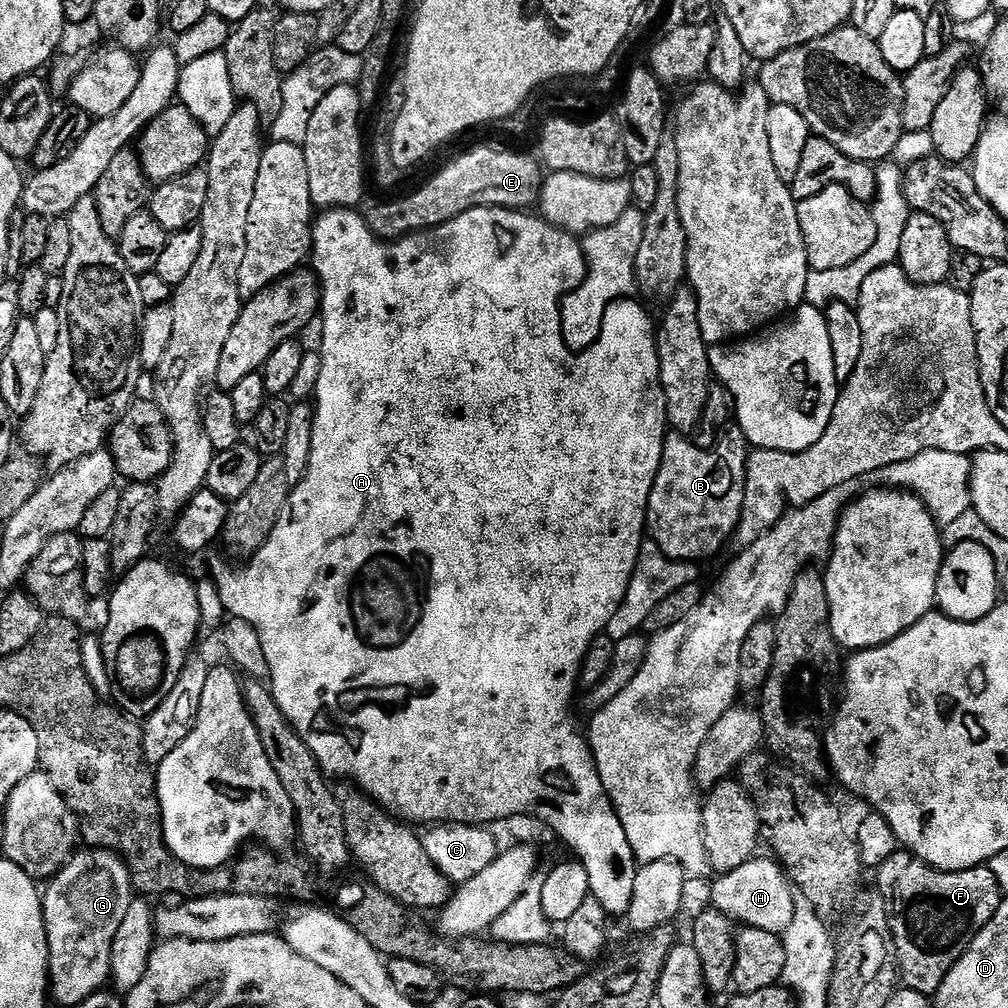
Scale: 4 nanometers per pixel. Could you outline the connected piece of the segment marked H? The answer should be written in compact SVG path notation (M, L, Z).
M753 858L734 870L715 877L711 907L726 914L740 926L783 934L796 913L797 897L785 871L775 859Z

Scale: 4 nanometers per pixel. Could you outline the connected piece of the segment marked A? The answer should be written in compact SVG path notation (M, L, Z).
M351 208L324 210L315 217L312 225L310 268L322 293L318 312L319 315L320 312L324 315L324 325L320 328L320 345L318 345L322 370L318 374L314 393L316 417L314 446L310 446L310 466L302 482L291 489L286 506L280 512L270 538L245 563L248 565L245 568L227 568L222 561L216 560L212 564L211 579L220 594L225 613L229 617L250 622L250 626L258 630L258 638L262 638L262 650L266 653L272 697L278 702L290 726L300 735L302 742L306 742L310 754L314 754L314 758L320 763L321 772L329 777L345 776L346 779L353 780L348 782L355 785L369 800L379 804L385 813L412 826L417 826L416 824L492 826L495 820L508 820L511 816L533 816L534 819L548 824L549 830L566 847L572 848L573 854L576 855L573 857L584 867L588 875L588 891L595 900L602 902L602 910L606 910L612 918L627 917L630 898L634 898L634 878L638 861L630 846L630 838L626 838L620 819L616 817L616 811L608 802L608 793L605 792L600 781L596 761L592 759L592 749L588 746L585 733L581 729L579 732L575 722L572 721L572 699L575 698L576 692L578 693L580 667L584 665L584 659L588 657L592 643L607 629L610 618L614 618L618 606L622 606L622 598L626 598L626 590L630 586L630 578L638 562L640 545L646 539L648 499L650 490L654 486L654 478L660 469L664 441L669 431L666 398L664 388L660 384L660 359L656 349L657 325L648 317L647 310L643 308L645 305L638 304L637 299L616 300L606 310L600 338L595 340L592 347L585 352L579 354L571 352L564 345L560 329L560 301L586 278L588 263L584 257L584 245L573 233L555 228L539 215L527 216L529 214L527 211L511 208L475 208L429 231L405 236L395 242L382 242L379 236L375 236L368 229L367 219L361 213L359 216L358 213L359 211Z

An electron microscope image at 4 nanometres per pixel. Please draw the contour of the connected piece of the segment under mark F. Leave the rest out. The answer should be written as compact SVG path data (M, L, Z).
M898 850L893 856L886 858L886 862L882 862L875 876L880 883L879 895L888 913L890 944L894 949L899 979L907 991L920 992L929 998L935 997L946 974L950 974L958 958L966 954L974 938L987 926L990 918L994 918L1002 899L998 880L986 866L961 872L940 872L924 864L907 850Z

